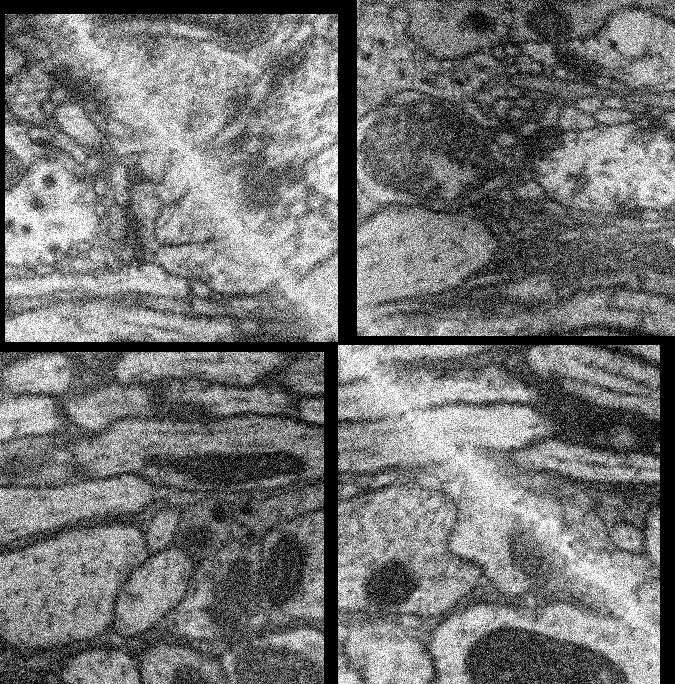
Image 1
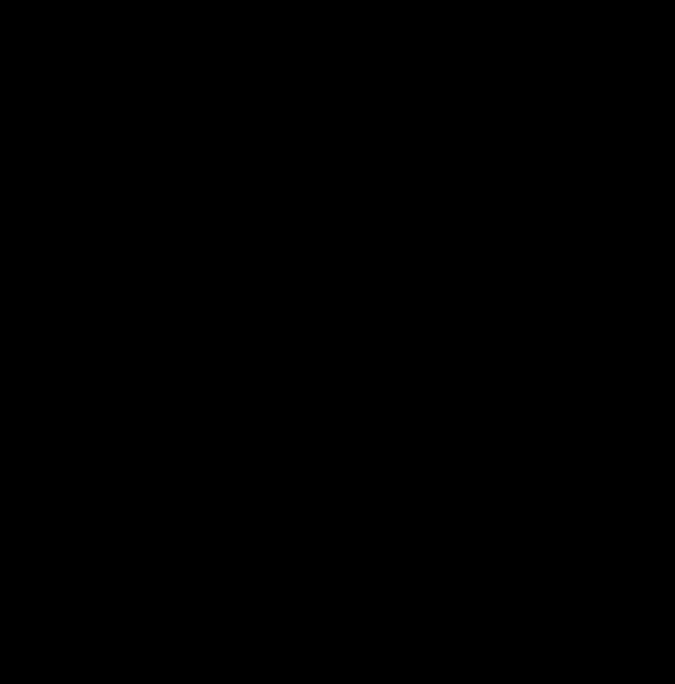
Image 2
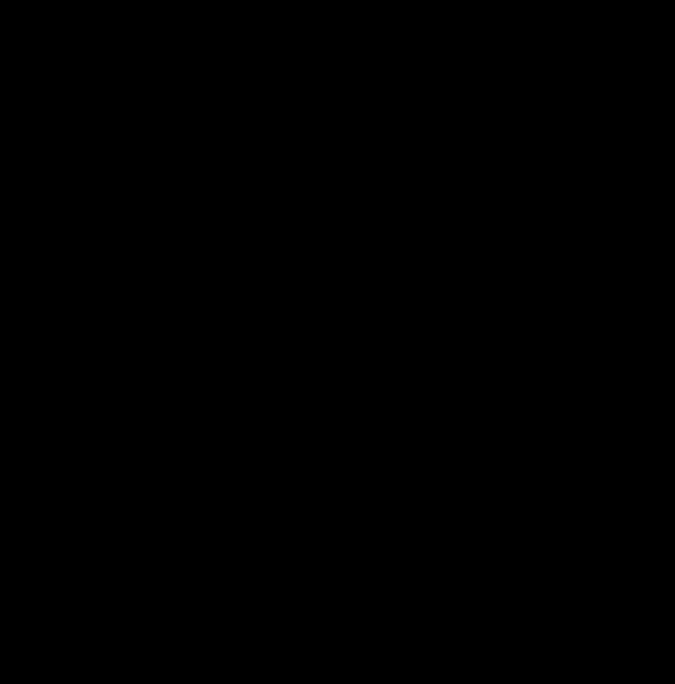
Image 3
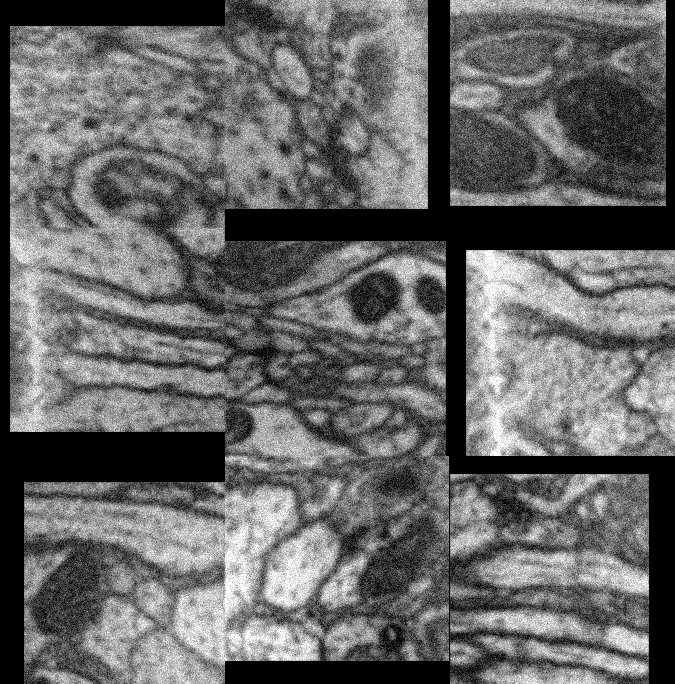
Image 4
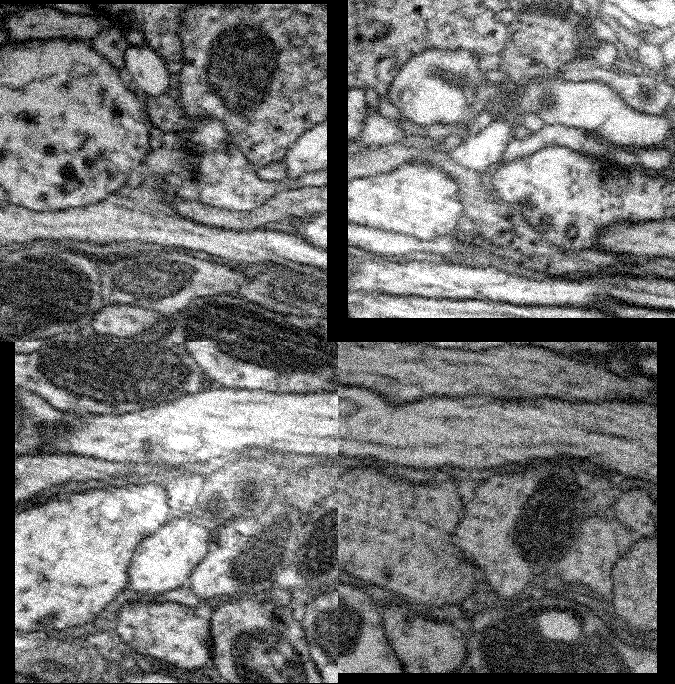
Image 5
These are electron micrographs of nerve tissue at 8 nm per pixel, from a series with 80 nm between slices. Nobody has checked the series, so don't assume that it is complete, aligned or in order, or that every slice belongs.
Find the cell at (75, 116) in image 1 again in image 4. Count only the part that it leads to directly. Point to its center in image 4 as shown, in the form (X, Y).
(296, 74)

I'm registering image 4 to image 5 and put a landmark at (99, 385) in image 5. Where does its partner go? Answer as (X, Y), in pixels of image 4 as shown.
(456, 160)

